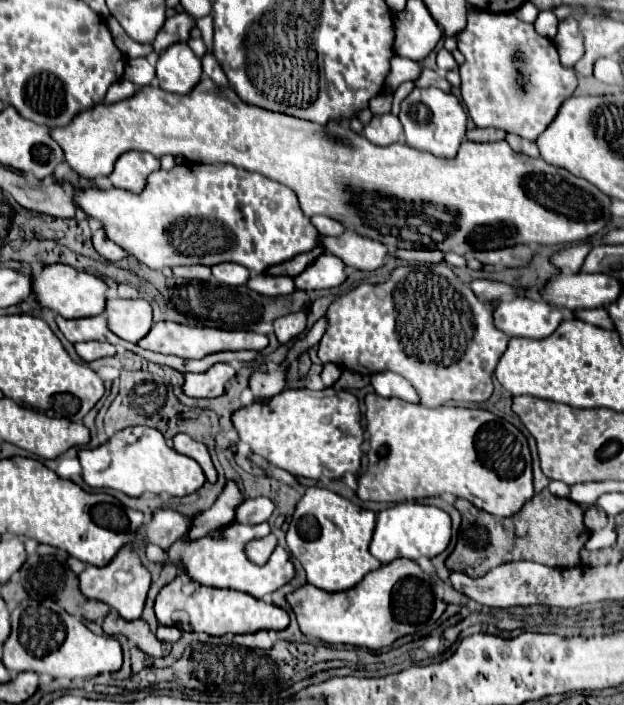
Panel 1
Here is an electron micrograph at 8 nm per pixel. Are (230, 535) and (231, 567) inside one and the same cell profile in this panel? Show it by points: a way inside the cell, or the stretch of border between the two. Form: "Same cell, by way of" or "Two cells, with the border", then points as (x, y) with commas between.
Same cell, by way of (232, 550)

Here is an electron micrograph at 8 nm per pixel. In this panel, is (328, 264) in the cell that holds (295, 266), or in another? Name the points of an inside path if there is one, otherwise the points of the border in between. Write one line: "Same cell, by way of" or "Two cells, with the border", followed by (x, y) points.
Two cells, with the border (293, 278), (300, 275), (317, 256), (324, 252)

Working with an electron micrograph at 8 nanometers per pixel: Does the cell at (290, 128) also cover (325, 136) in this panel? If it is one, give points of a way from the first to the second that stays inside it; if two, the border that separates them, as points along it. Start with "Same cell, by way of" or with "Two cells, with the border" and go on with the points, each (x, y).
Same cell, by way of (306, 135)

